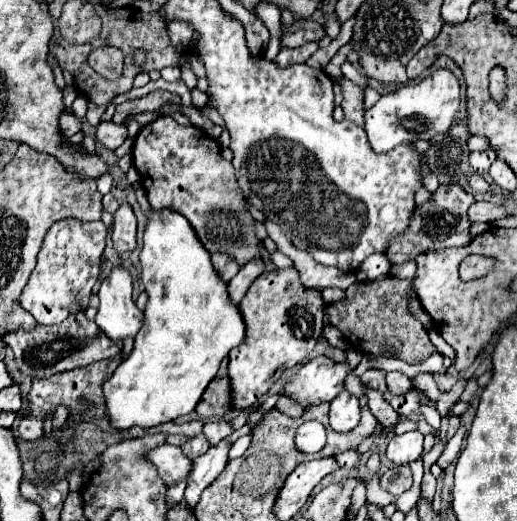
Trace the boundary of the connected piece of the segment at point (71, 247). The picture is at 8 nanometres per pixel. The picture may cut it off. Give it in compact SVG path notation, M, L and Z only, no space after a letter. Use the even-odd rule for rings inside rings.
M66 219L64 223L52 225L40 249L36 269L20 295L20 305L42 325L62 323L70 315L72 303L76 309L86 309L92 285L98 281L100 255L104 251L106 237L108 229L102 221L80 223L76 219Z

